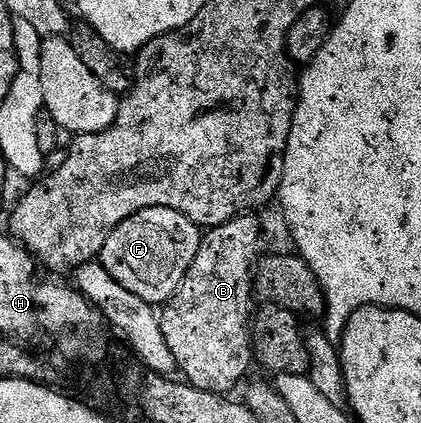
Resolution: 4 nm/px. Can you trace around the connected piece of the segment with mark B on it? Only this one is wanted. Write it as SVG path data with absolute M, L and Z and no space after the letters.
M253 214L236 216L234 220L208 229L202 235L195 262L191 262L191 270L187 270L179 290L169 303L160 309L163 338L167 338L171 354L175 354L177 372L199 390L218 394L232 393L229 391L248 374L249 367L254 367L251 325L255 319L253 300L255 301L255 265L259 259L257 247L261 244L261 224L257 218Z

